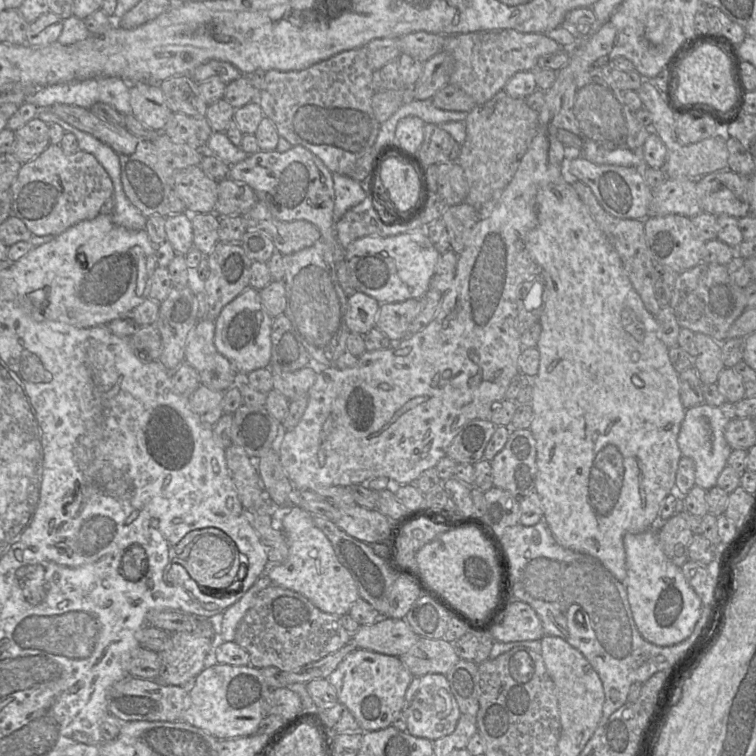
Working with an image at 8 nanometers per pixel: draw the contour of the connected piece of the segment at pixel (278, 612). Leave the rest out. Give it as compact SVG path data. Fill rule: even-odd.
M272 584L257 593L237 625L234 642L249 653L249 665L259 669L273 666L288 672L322 659L342 648L350 640L351 633L343 627L340 616L319 610L309 599L296 591Z

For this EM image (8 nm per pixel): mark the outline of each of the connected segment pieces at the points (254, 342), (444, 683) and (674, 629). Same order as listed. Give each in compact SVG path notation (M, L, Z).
M247 287L226 304L216 318L214 345L231 362L240 377L246 377L253 370L268 367L273 319L262 305L259 291L252 287Z
M439 673L413 677L405 693L402 712L406 717L407 732L431 741L451 734L461 715L446 676Z
M650 528L641 533L627 533L623 537L626 555L625 588L636 627L641 636L658 646L670 646L688 638L701 614L701 600L687 582L681 567L672 563L658 543L656 529Z

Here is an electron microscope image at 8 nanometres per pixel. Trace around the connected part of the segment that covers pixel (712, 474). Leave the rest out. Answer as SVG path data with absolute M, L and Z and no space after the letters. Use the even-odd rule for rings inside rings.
M702 403L686 409L677 438L679 449L683 456L687 456L695 464L695 485L709 490L716 486L717 479L727 465L732 449L725 439L727 419L719 407Z

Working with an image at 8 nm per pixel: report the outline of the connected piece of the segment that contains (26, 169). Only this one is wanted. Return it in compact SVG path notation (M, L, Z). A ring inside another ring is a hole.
M51 144L36 158L23 164L10 187L11 216L19 218L34 236L59 235L69 227L100 214L103 204L113 198L113 183L98 160L90 153L78 150L65 154L61 146Z

